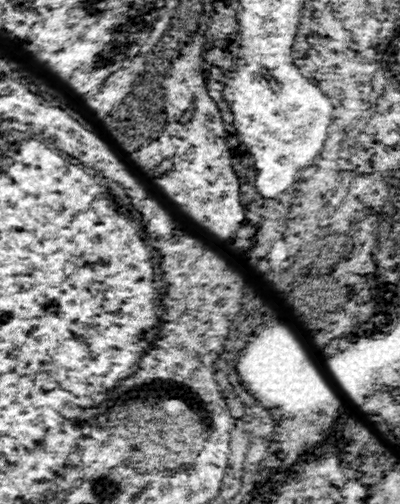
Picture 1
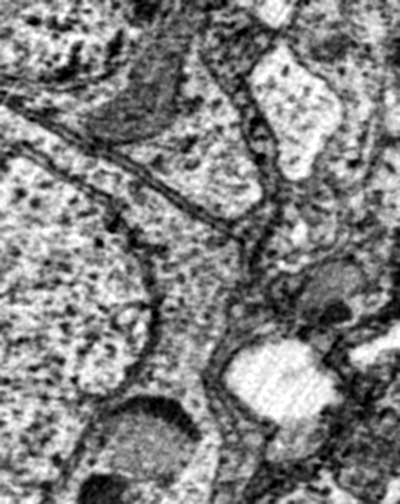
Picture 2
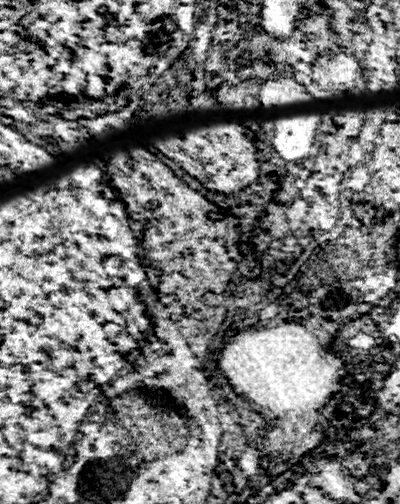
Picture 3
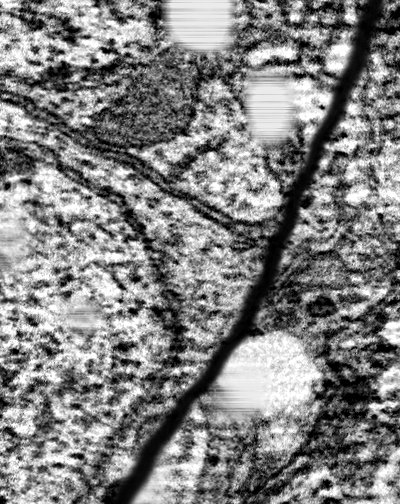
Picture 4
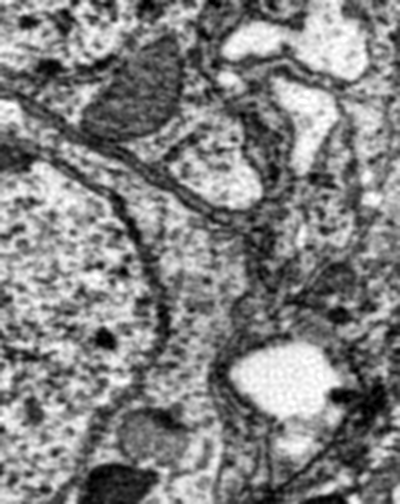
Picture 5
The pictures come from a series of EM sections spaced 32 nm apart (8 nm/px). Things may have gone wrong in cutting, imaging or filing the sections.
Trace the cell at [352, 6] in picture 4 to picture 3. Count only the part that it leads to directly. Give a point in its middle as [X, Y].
[341, 74]

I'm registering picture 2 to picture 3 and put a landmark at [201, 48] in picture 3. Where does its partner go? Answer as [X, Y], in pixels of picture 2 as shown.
[195, 23]

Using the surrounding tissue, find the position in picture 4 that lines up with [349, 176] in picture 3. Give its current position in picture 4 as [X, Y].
[342, 191]

